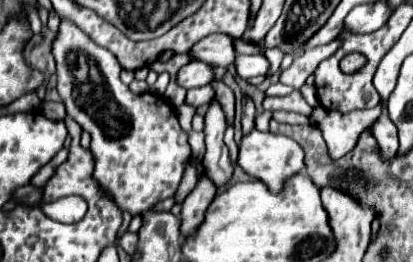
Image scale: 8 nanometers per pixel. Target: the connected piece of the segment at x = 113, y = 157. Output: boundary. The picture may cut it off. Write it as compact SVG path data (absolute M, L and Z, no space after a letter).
M61 18L57 36L53 40L53 56L57 62L57 90L67 106L67 114L71 114L81 128L91 134L91 154L95 160L93 180L101 186L101 190L117 204L121 212L129 212L131 216L147 212L159 200L171 198L183 178L185 164L191 158L191 148L187 142L189 136L179 126L171 104L151 92L133 94L119 78L121 66L117 58L109 50L91 42L91 38L67 18Z

